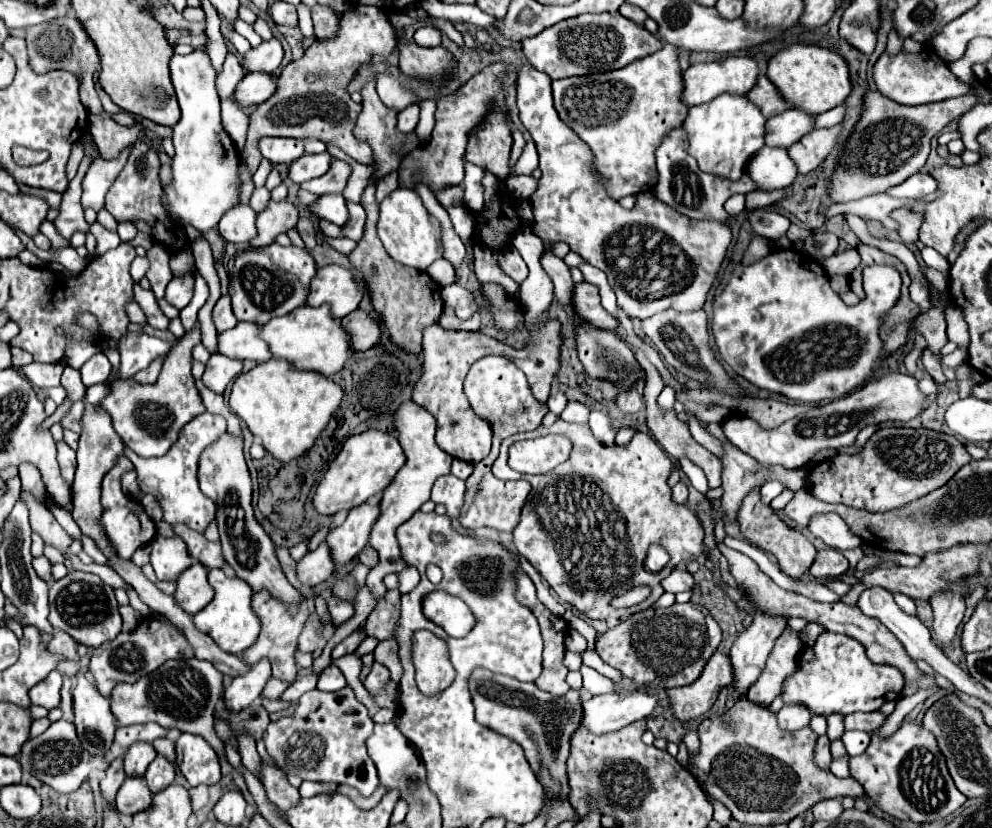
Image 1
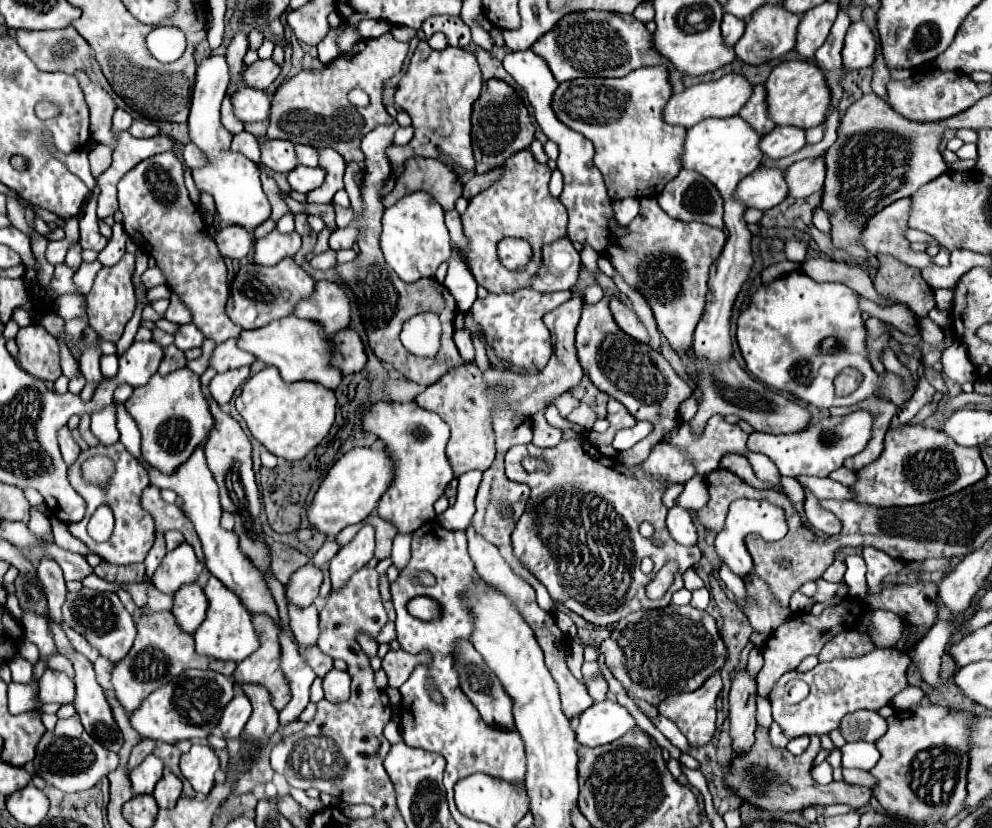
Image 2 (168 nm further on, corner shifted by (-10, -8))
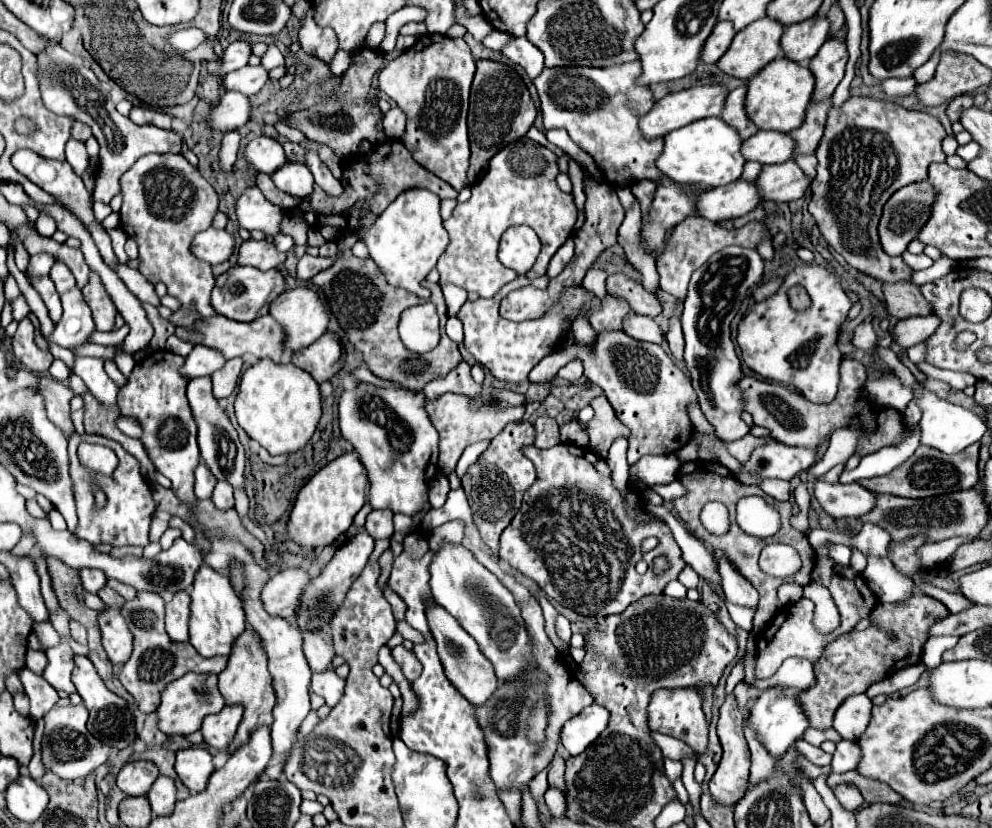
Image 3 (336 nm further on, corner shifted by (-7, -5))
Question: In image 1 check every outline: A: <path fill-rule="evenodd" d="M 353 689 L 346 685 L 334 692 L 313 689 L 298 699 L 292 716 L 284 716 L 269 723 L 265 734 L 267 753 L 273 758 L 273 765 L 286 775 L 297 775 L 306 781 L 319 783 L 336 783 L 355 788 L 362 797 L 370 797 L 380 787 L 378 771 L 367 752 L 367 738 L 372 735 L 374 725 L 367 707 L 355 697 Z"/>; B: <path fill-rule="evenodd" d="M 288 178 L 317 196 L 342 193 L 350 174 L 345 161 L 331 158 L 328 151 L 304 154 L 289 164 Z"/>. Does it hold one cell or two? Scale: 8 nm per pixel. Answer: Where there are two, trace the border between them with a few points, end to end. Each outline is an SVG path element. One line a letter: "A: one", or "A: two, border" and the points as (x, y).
A: one
B: two, border (331, 158), (329, 167), (325, 172), (300, 184)

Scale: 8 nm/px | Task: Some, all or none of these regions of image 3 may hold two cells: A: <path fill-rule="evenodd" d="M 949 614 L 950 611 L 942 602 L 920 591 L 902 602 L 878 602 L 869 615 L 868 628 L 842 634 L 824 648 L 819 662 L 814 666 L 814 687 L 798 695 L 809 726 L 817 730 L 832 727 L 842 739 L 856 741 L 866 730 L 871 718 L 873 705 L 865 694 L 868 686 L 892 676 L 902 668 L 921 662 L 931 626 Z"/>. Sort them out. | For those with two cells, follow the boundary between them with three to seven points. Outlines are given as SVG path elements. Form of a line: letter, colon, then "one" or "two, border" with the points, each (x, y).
A: two, border (864, 693), (850, 695), (835, 710), (832, 726)

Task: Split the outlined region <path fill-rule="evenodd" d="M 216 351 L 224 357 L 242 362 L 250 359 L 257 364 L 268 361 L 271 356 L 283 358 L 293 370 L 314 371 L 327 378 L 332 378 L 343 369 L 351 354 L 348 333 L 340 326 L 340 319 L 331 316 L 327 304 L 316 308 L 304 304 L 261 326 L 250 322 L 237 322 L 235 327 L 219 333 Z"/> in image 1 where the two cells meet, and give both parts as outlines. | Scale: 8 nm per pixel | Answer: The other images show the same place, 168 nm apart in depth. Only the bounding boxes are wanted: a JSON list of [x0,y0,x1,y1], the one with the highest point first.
[[259,304,351,378],[218,322,272,364]]

